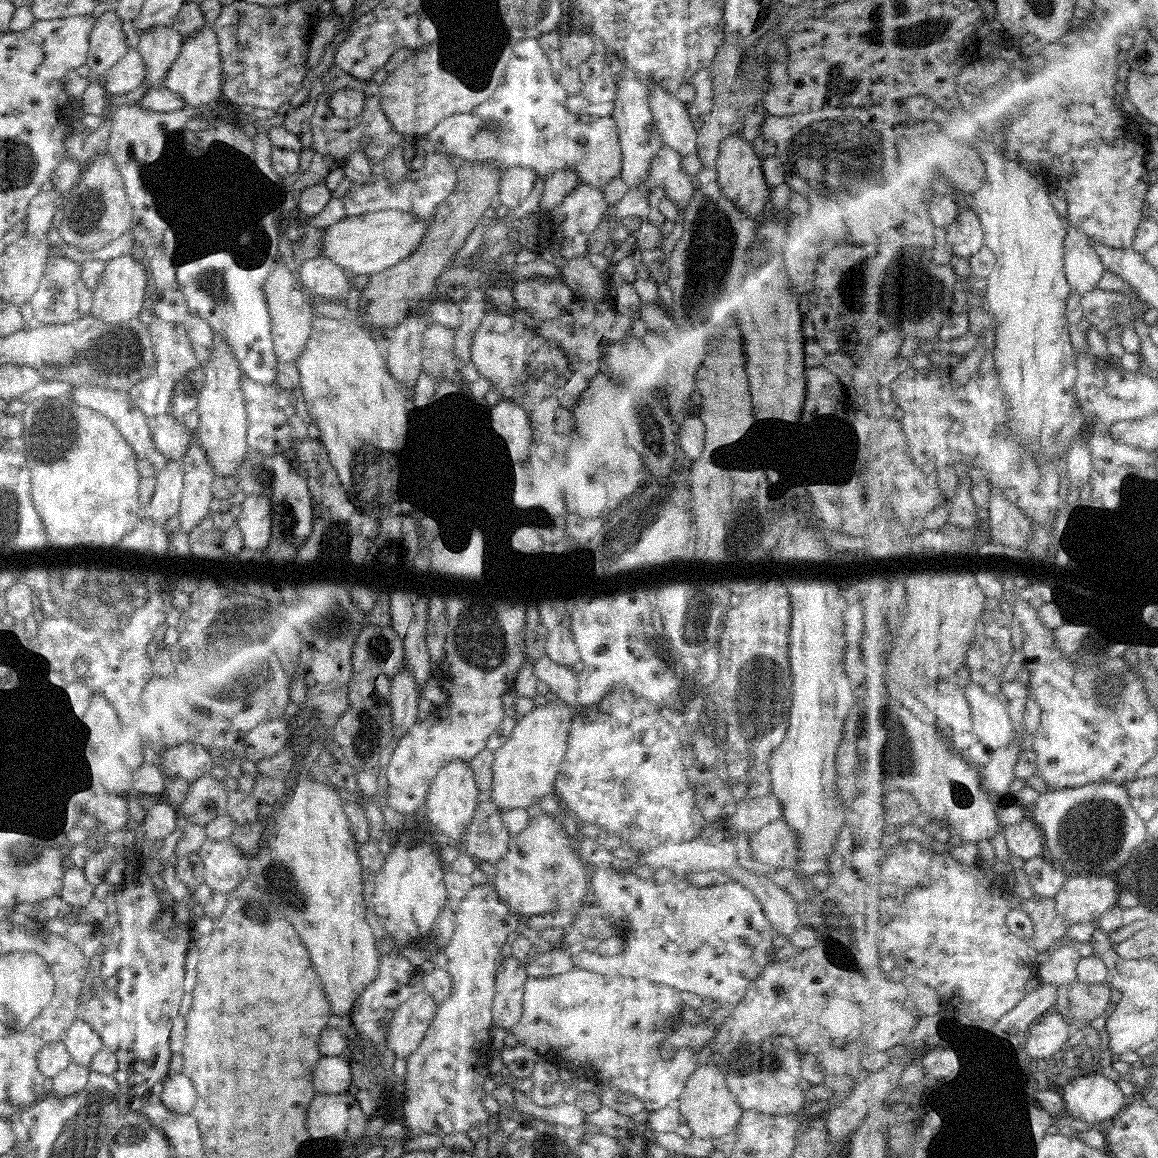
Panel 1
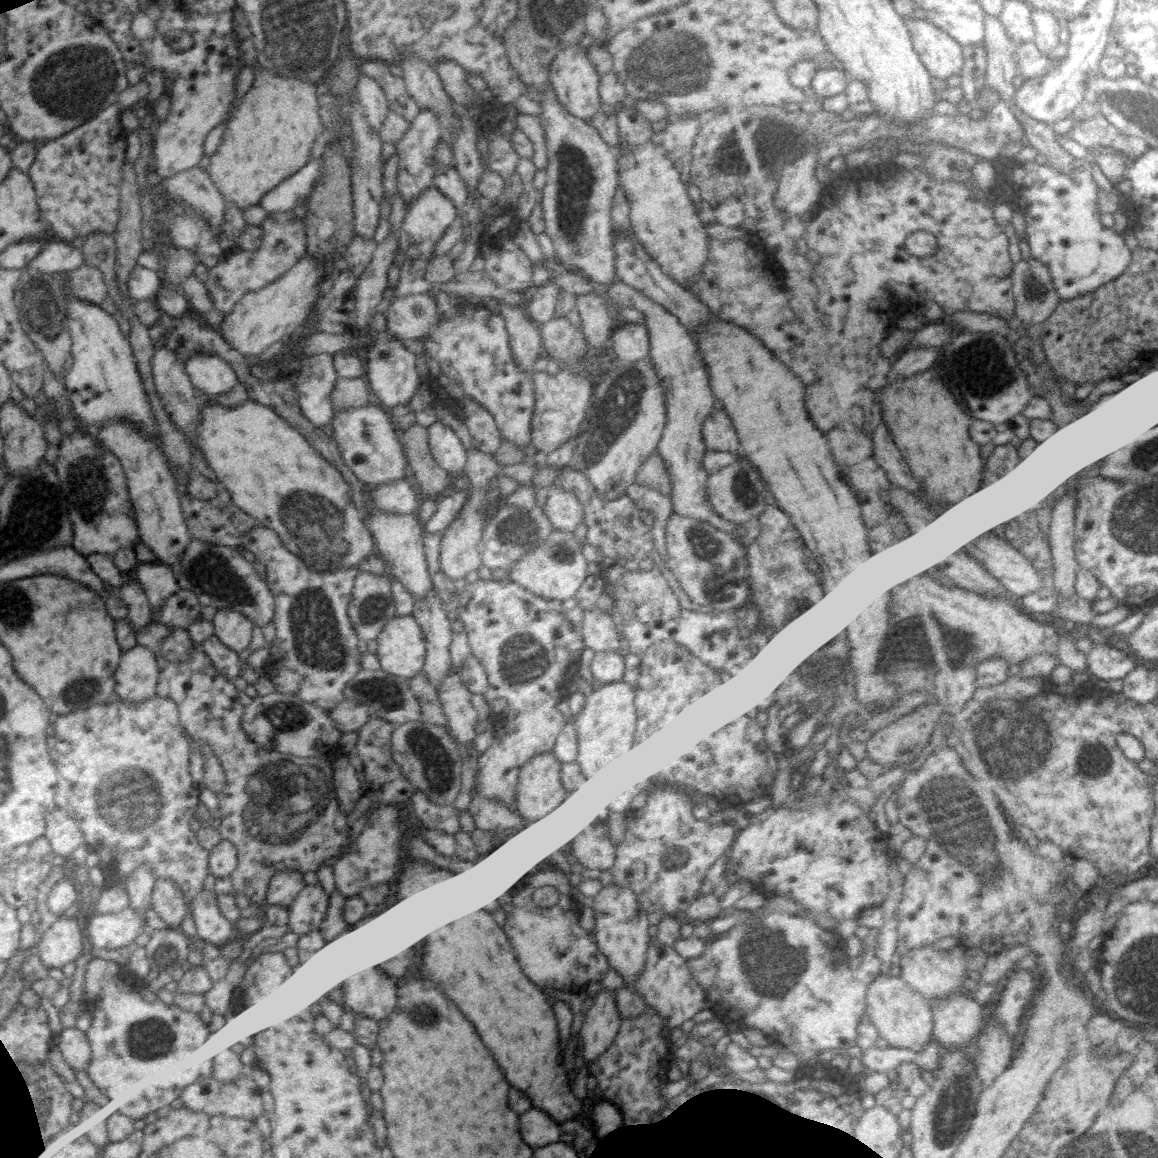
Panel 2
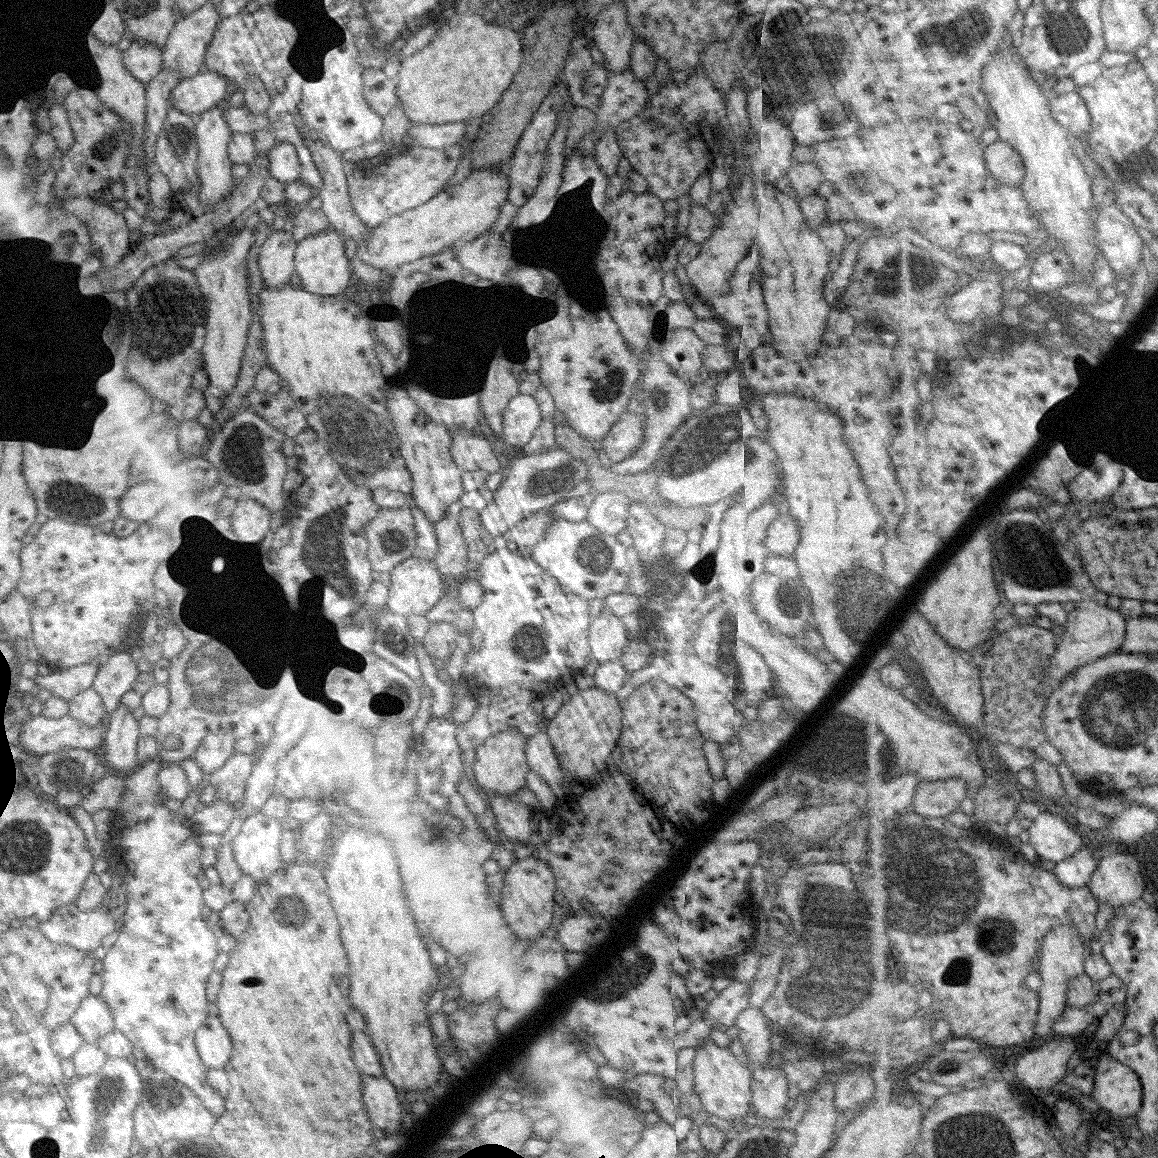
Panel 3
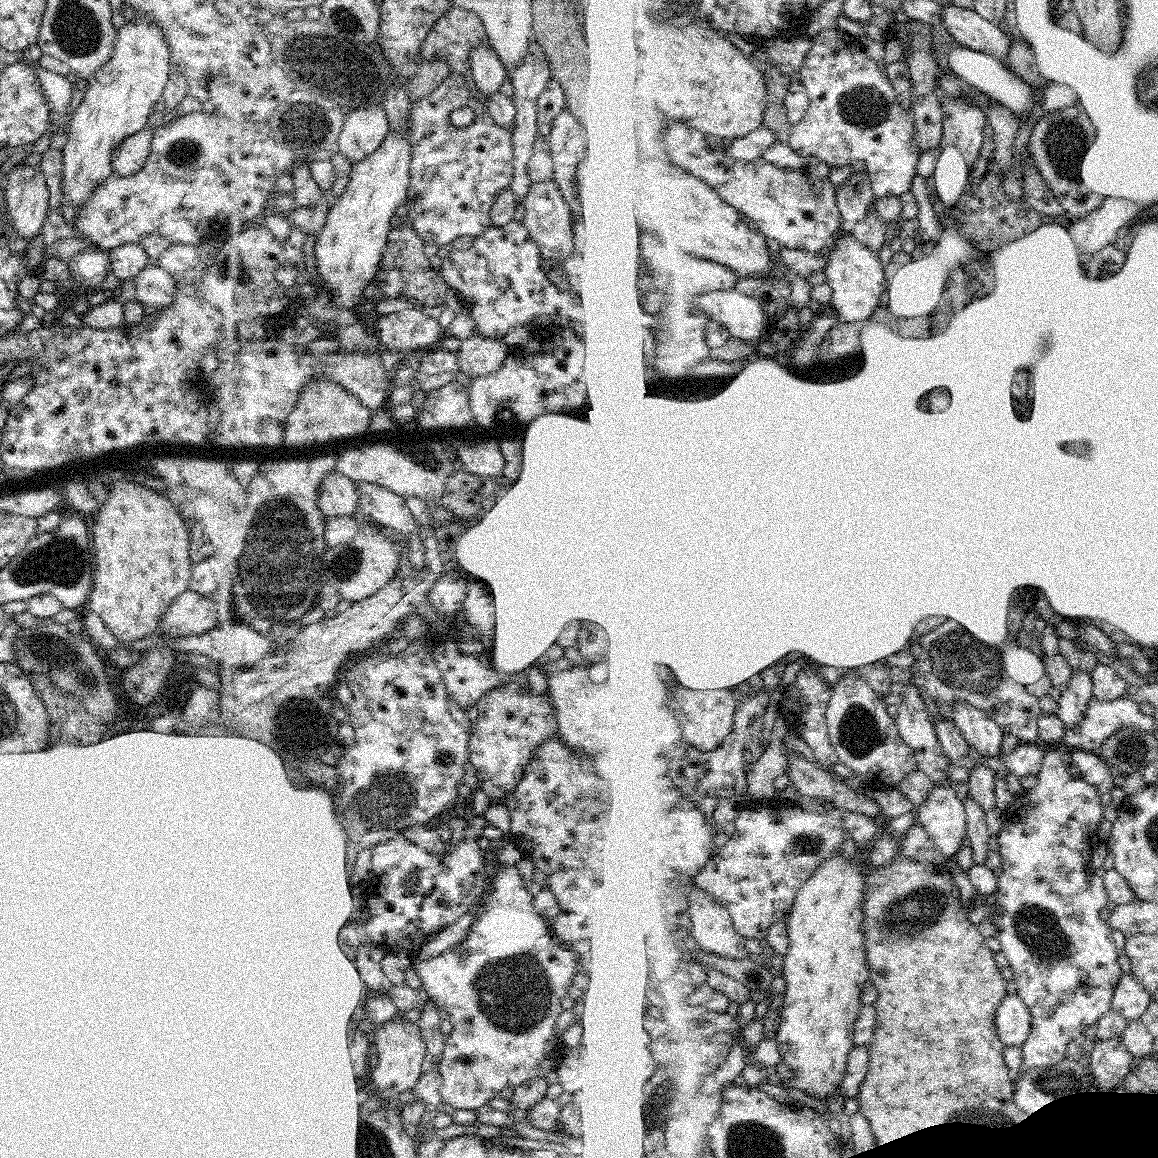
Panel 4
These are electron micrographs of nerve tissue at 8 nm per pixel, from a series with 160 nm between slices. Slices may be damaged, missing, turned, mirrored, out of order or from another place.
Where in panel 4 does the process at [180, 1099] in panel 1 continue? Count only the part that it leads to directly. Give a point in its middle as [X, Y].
[1015, 1020]

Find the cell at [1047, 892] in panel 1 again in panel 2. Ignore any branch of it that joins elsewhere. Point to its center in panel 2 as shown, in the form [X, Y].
[1141, 684]

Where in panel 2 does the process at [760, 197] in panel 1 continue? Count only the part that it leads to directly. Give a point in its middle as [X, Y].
[573, 80]

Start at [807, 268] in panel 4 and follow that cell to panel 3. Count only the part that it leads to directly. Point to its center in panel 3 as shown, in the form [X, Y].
[334, 200]

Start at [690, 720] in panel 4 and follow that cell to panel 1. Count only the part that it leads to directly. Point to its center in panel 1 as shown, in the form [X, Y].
[450, 803]

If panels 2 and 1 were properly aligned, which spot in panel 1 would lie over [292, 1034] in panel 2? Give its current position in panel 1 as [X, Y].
[153, 875]

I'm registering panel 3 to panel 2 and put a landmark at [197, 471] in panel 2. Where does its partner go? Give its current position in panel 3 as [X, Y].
[270, 359]

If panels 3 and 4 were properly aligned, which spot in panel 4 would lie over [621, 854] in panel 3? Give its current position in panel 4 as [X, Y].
[559, 840]

